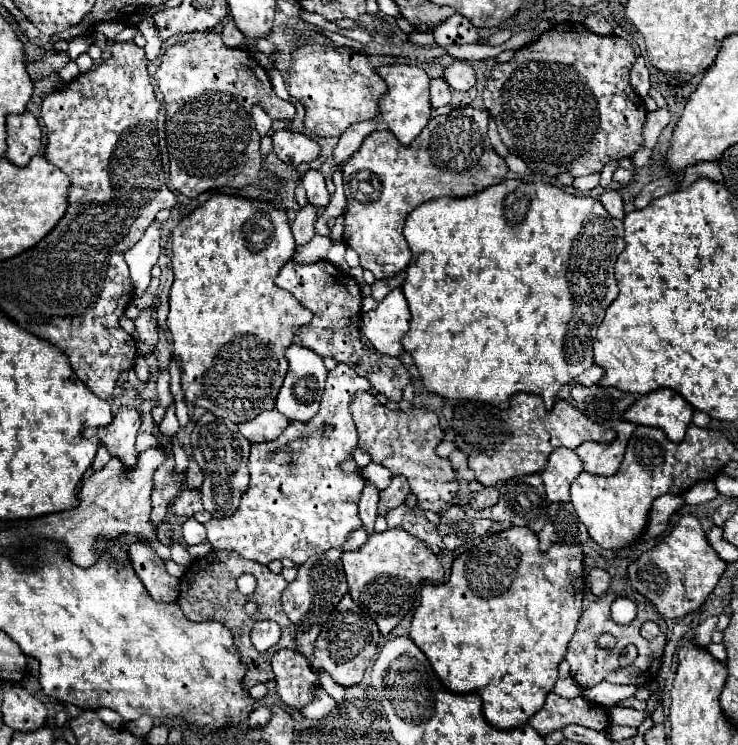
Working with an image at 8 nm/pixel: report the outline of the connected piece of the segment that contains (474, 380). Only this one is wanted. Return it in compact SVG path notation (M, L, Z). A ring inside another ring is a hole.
M502 180L500 184L488 186L480 192L474 192L464 198L436 198L432 202L420 204L410 212L404 224L404 238L416 260L408 264L406 282L402 292L408 300L412 312L410 332L404 336L402 344L406 352L412 354L424 386L450 400L478 400L488 402L498 408L506 408L508 400L518 392L534 392L540 394L546 408L550 410L556 402L556 394L564 384L570 384L576 376L580 376L586 368L594 364L592 360L592 328L596 328L608 304L618 296L618 286L614 278L614 264L618 254L624 250L624 228L622 222L606 212L600 200L588 194L570 194L564 188L546 182L522 182L522 180Z

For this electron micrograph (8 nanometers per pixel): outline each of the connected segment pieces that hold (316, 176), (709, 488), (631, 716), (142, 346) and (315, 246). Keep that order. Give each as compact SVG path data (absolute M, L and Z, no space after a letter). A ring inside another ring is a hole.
M310 168L302 176L302 182L304 182L306 196L308 196L308 202L310 204L314 204L316 208L324 208L330 202L330 194L328 194L326 184L324 184L324 174L320 170Z
M702 480L702 482L694 484L684 494L684 502L686 504L702 504L702 502L708 502L708 500L712 500L716 496L718 496L718 490L714 486L714 480Z
M614 706L610 710L610 722L614 724L626 724L626 726L634 726L638 728L646 718L646 712L638 712L634 708L622 708L622 706Z
M146 306L140 310L136 324L136 336L138 336L138 350L142 354L150 354L154 350L154 344L158 342L158 320L156 320L156 308Z
M314 236L306 246L302 246L298 252L296 252L296 260L300 264L306 264L306 262L318 262L318 260L326 260L326 254L332 246L332 240L328 236Z

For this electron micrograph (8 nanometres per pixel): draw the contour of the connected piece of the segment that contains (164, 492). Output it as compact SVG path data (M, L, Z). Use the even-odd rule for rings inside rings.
M172 454L168 456L166 464L158 468L156 476L154 476L154 490L152 490L152 522L158 526L164 516L166 516L166 508L168 502L174 500L180 492L180 484L182 484L182 476L174 476L174 458Z

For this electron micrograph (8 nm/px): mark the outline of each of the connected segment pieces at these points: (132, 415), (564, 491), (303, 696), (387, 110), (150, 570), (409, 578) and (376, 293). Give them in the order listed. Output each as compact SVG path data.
M120 406L114 414L112 422L102 428L86 428L82 432L84 438L98 436L102 444L108 446L112 456L118 456L126 468L136 464L136 432L140 428L140 414L132 406Z
M556 448L540 474L546 486L548 502L568 502L570 496L568 488L580 472L582 472L582 460L578 458L578 454L570 448Z
M278 650L272 656L272 670L276 674L276 692L284 704L300 710L312 700L312 688L318 686L318 676L310 672L308 660L296 650Z
M386 64L378 66L376 72L386 80L388 92L380 98L380 118L386 122L388 130L400 140L400 144L410 144L430 122L430 78L428 74L412 64Z
M134 542L128 548L134 570L148 594L158 602L174 602L178 598L180 580L166 572L164 560L148 546L148 542Z
M390 528L386 532L374 532L360 550L342 552L342 564L348 578L352 600L364 610L378 608L374 614L374 620L378 624L378 630L384 636L408 614L410 604L404 604L406 582L416 586L424 580L440 582L444 578L444 568L438 556L430 548L426 548L422 540L414 538L404 528Z
M376 280L374 284L370 284L370 290L372 290L372 298L380 302L392 288L390 288L388 280Z

